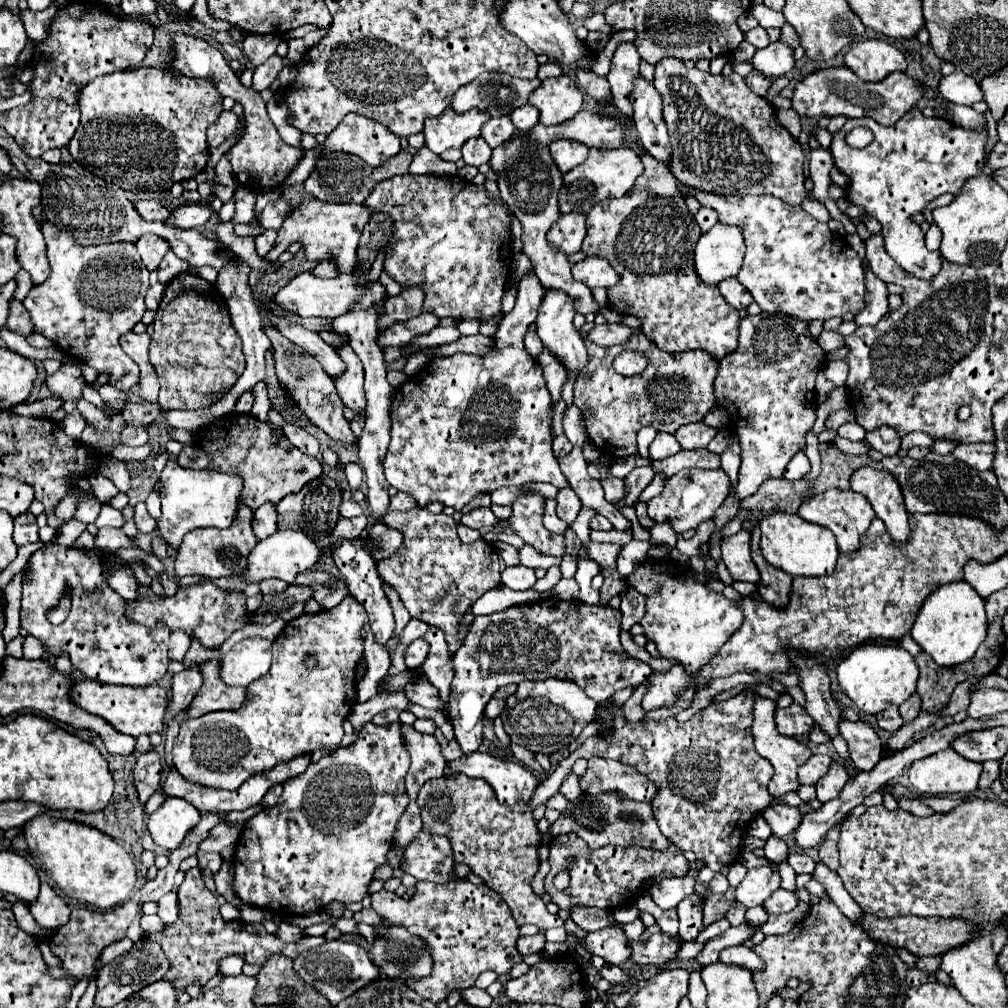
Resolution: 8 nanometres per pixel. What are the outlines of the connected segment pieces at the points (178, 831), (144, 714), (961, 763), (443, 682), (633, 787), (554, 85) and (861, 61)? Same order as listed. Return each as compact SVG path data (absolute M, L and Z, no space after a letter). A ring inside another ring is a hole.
M167 798L165 804L149 816L147 828L155 844L173 852L183 842L187 832L195 828L199 820L201 820L201 814L197 812L195 806L187 804L187 800Z
M79 680L73 684L69 698L79 704L89 714L105 718L113 728L123 734L131 734L133 738L141 734L153 734L163 730L163 718L167 710L167 692L161 686L115 686L115 684L99 684L97 680Z
M953 748L909 766L909 782L923 796L971 794L977 790L981 764L959 756Z
M431 626L423 640L429 644L429 654L423 662L423 672L427 680L439 690L439 696L447 702L449 692L451 692L451 680L453 680L453 670L451 670L451 654L447 650L443 632L435 626Z
M591 758L589 768L585 776L579 778L581 790L585 794L601 794L601 792L621 792L629 800L637 802L651 802L657 794L657 788L653 782L649 782L643 774L639 774L635 768L607 760L607 758Z
M563 74L559 78L543 80L541 86L529 96L529 102L539 108L541 124L553 126L571 120L581 110L583 92L569 74Z
M883 40L855 42L845 54L845 64L865 82L875 82L891 72L905 72L907 68L903 54Z

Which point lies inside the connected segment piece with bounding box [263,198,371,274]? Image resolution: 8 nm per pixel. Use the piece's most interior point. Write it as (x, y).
(325, 230)

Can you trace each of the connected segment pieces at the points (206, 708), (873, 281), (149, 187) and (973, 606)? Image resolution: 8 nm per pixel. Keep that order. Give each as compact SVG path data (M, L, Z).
M217 660L203 662L203 688L199 688L189 704L189 718L199 718L215 710L237 710L243 704L245 688L231 688L223 684L219 668L221 666Z
M869 268L865 270L865 310L855 316L857 326L867 326L867 324L877 324L887 314L887 284L879 280Z
M135 68L91 80L79 94L81 124L69 142L75 162L105 182L117 184L129 192L163 192L175 182L195 178L209 158L205 130L221 114L223 96L211 80L187 78L161 68Z
M951 582L939 586L923 602L919 614L915 616L911 638L927 652L939 666L955 666L969 660L987 636L987 616L985 600L965 582Z

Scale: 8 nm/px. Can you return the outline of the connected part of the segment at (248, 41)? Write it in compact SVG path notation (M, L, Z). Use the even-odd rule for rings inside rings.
M247 34L245 40L243 40L245 58L249 60L249 64L259 66L269 56L275 54L279 42L281 42L281 36L255 36L255 34Z

